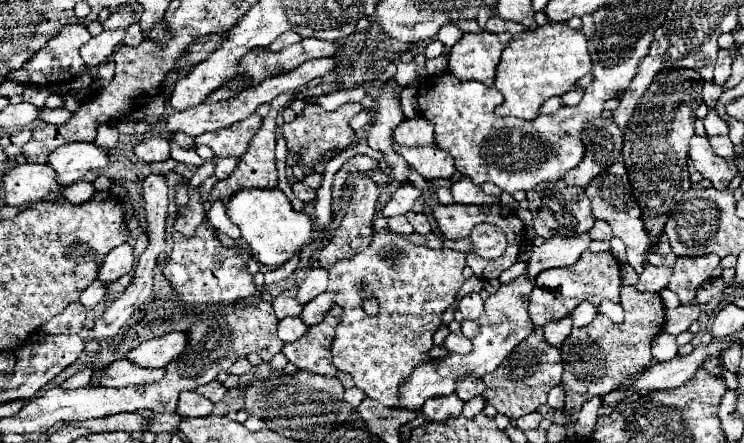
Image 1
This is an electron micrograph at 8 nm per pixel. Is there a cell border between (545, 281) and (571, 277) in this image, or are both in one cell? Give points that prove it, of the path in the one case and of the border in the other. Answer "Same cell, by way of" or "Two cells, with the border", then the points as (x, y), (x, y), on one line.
Same cell, by way of (558, 277)

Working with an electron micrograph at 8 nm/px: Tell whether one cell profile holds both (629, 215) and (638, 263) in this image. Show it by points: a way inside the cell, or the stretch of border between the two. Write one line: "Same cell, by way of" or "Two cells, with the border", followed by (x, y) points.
Same cell, by way of (640, 239)

